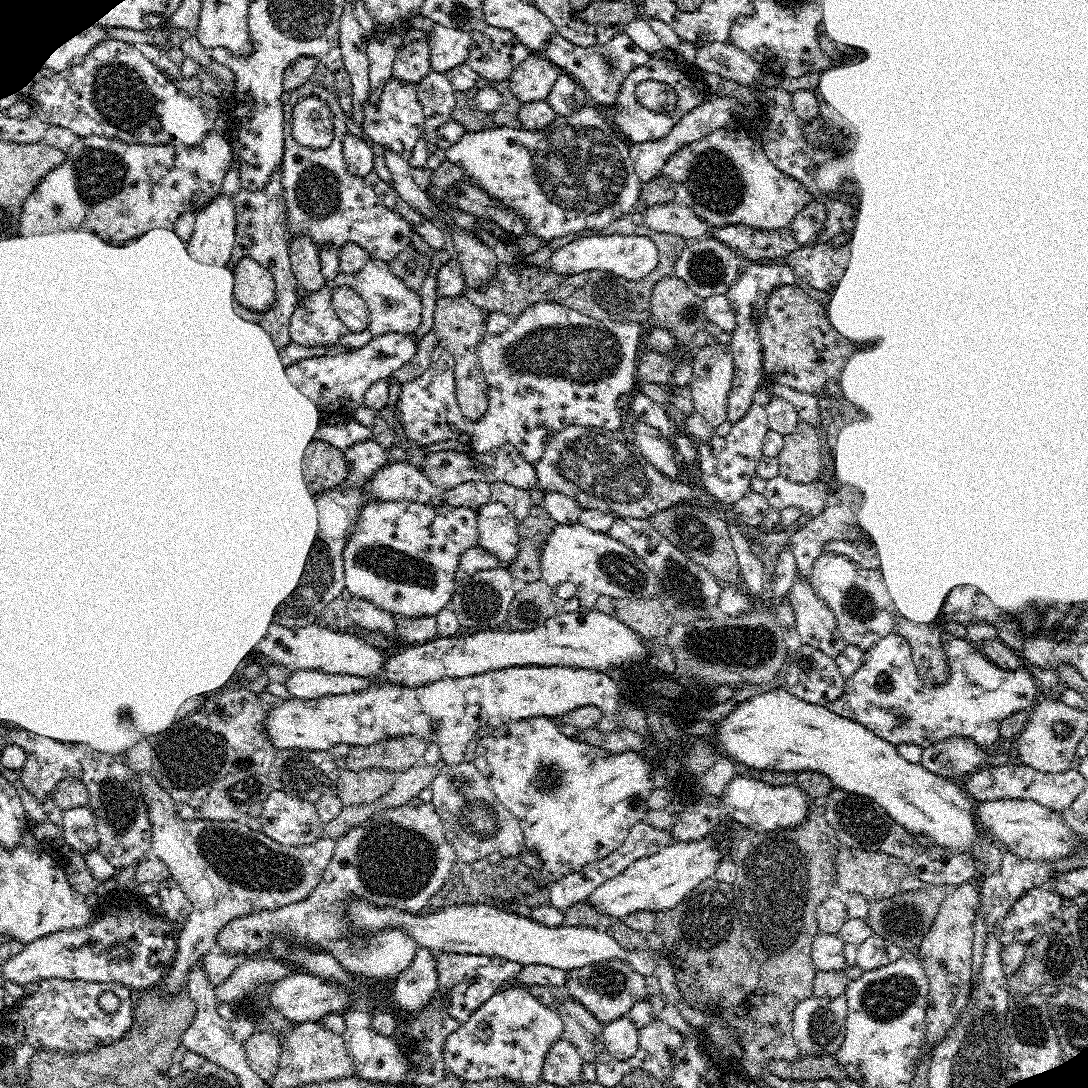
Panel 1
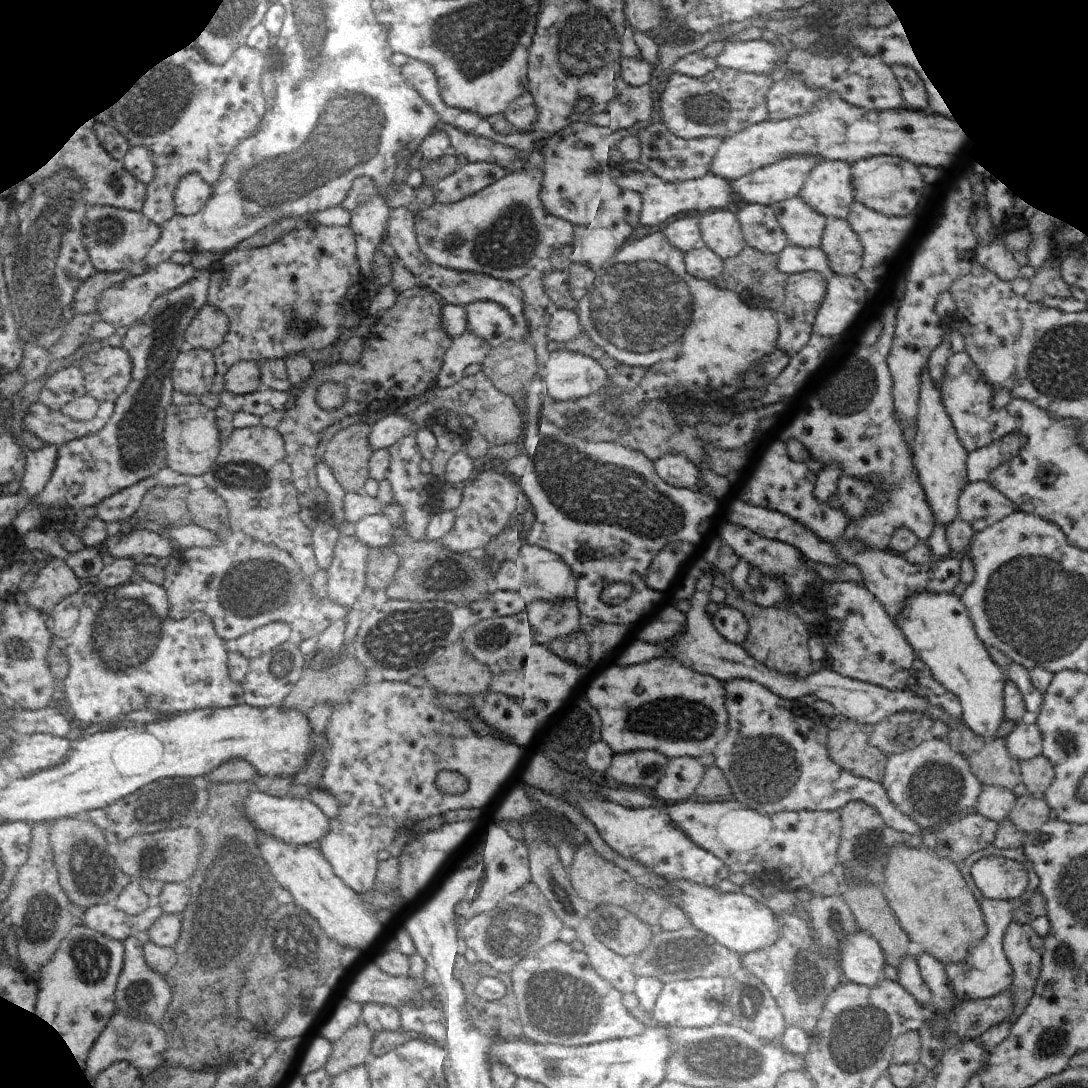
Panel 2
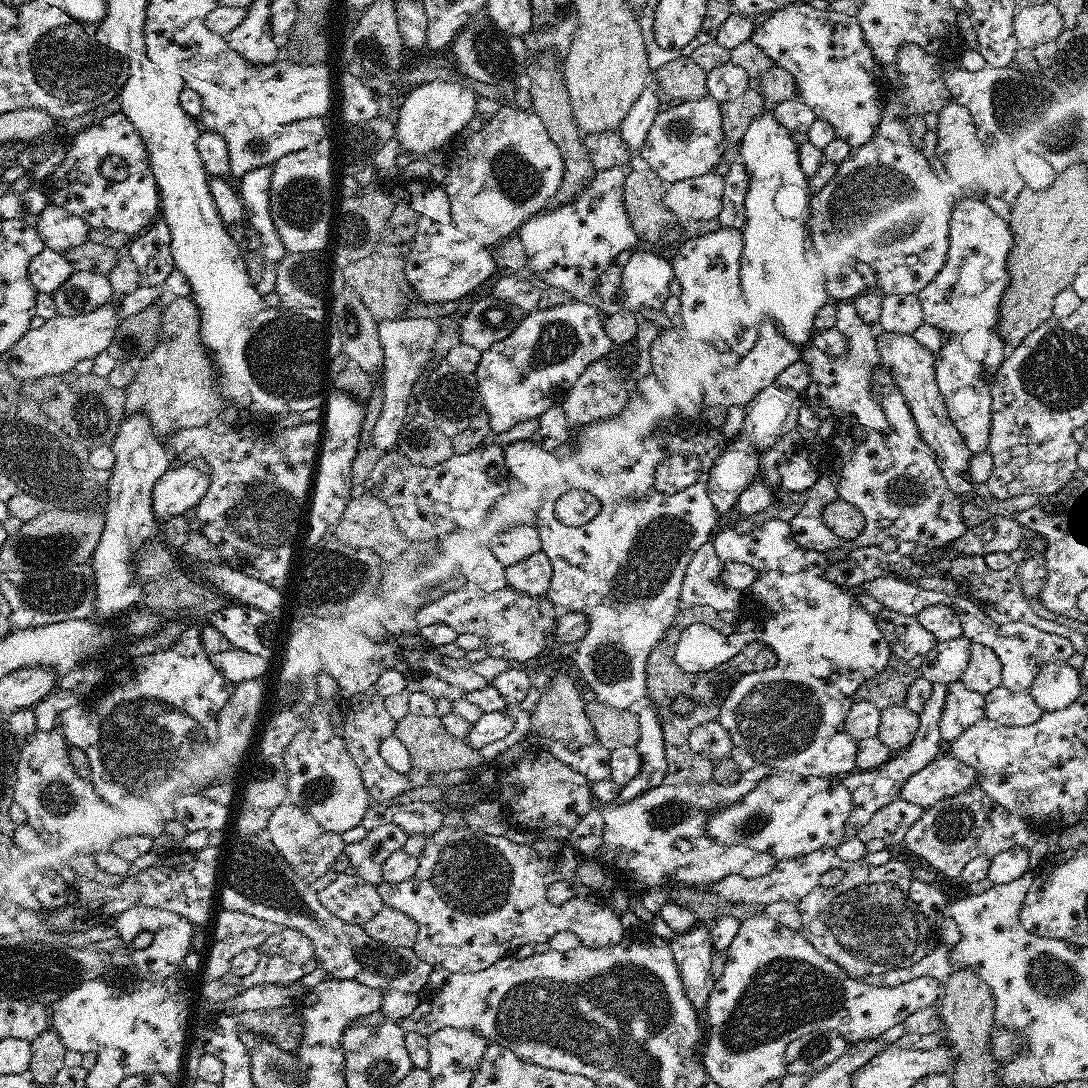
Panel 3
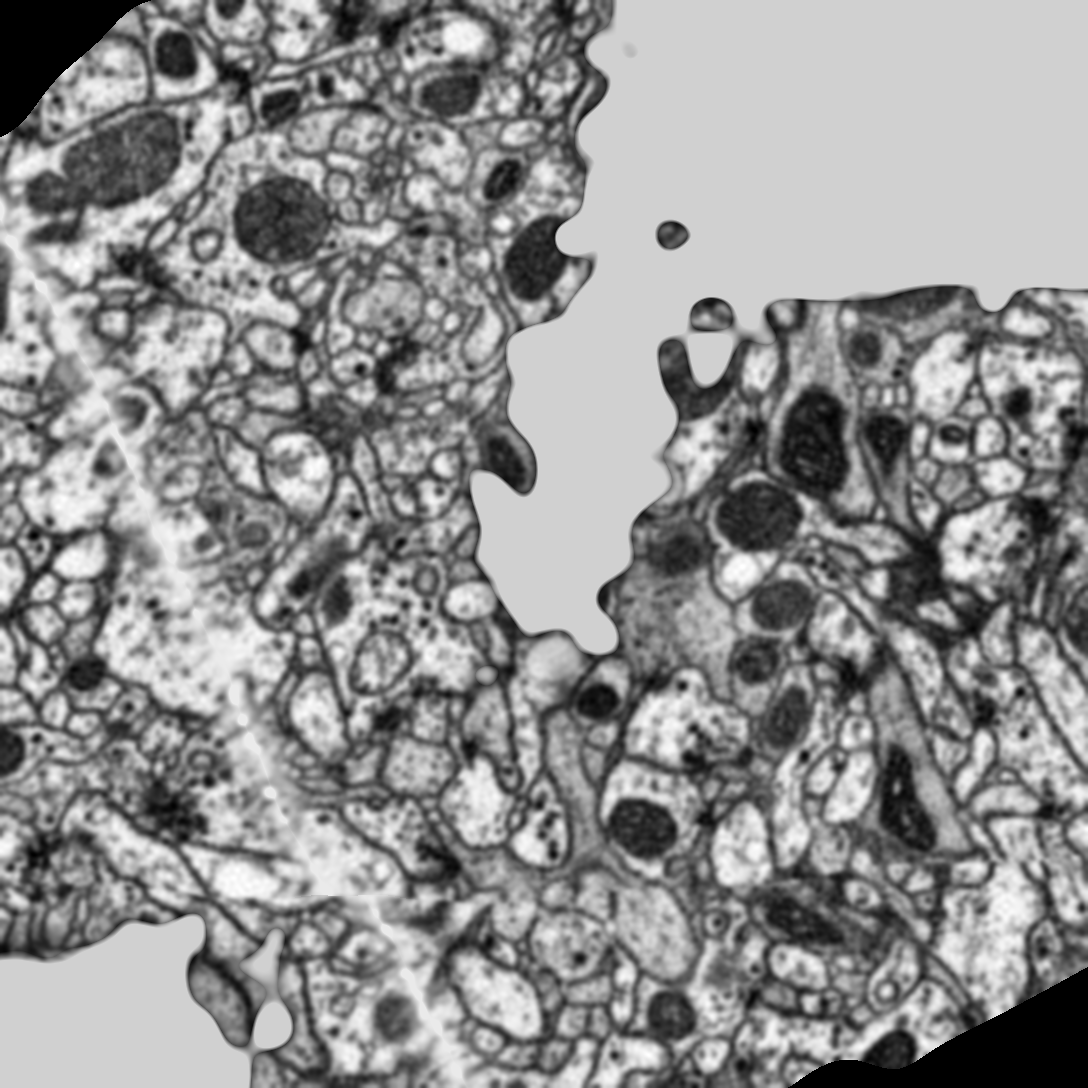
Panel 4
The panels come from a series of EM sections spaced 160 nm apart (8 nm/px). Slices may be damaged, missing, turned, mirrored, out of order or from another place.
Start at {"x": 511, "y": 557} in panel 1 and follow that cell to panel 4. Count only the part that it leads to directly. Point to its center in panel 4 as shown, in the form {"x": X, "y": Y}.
{"x": 467, "y": 601}

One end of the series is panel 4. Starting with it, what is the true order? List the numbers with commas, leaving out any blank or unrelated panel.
4, 3, 2, 1

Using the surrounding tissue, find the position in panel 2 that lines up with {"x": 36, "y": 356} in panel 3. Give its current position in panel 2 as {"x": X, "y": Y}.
{"x": 292, "y": 1016}

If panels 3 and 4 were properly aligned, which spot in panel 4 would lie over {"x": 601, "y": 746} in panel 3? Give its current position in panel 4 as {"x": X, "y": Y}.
{"x": 261, "y": 402}

